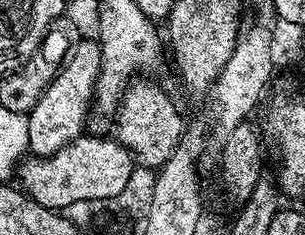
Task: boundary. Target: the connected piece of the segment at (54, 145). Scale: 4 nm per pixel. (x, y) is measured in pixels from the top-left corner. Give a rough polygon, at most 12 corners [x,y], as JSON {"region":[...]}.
{"region":[[75,43],[27,115],[32,155],[84,133],[101,56]]}

